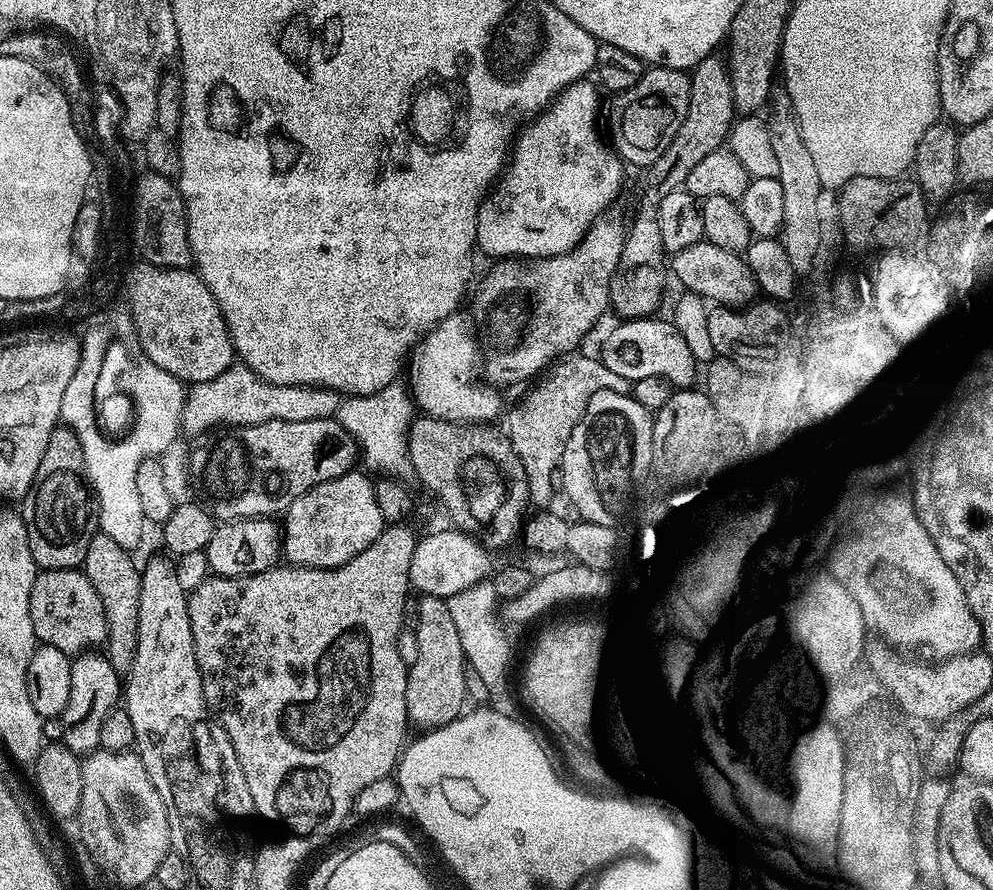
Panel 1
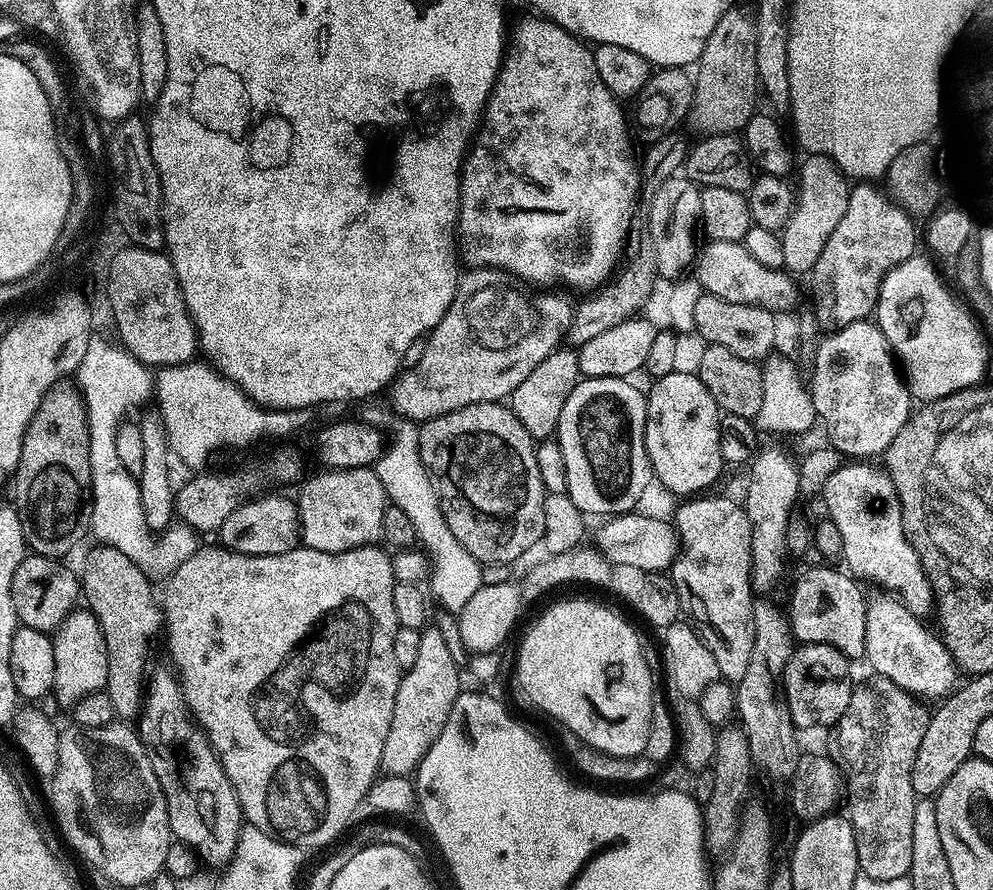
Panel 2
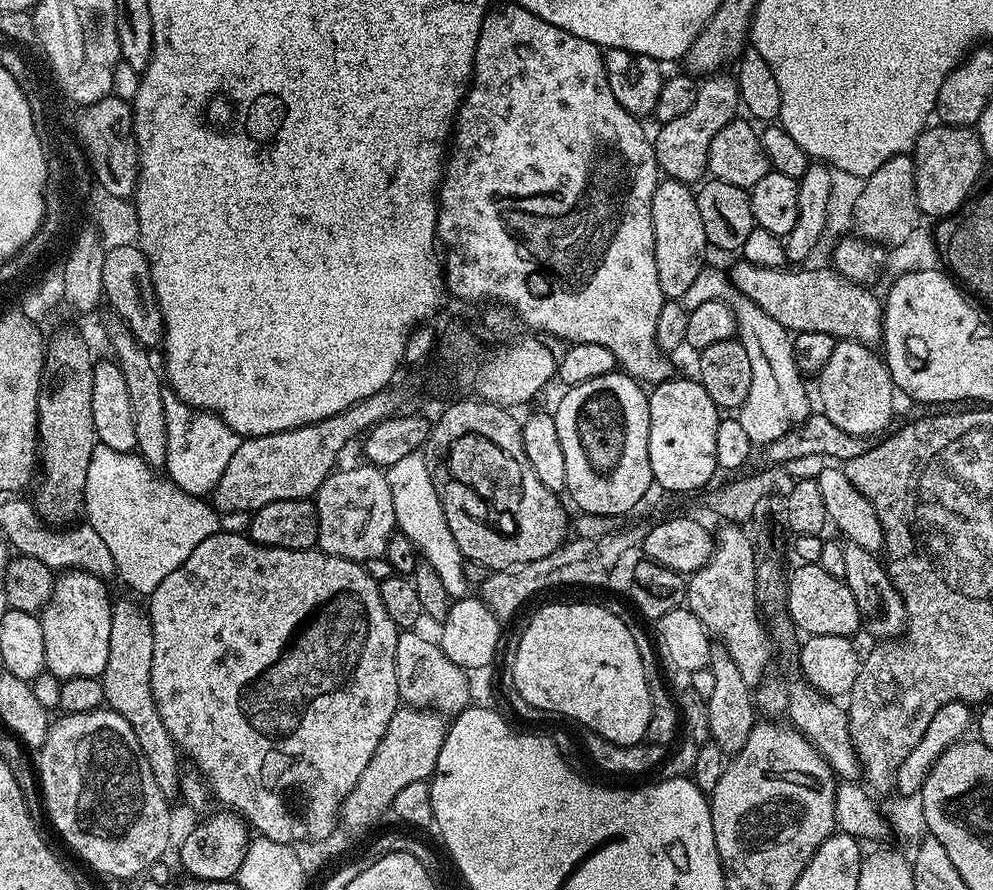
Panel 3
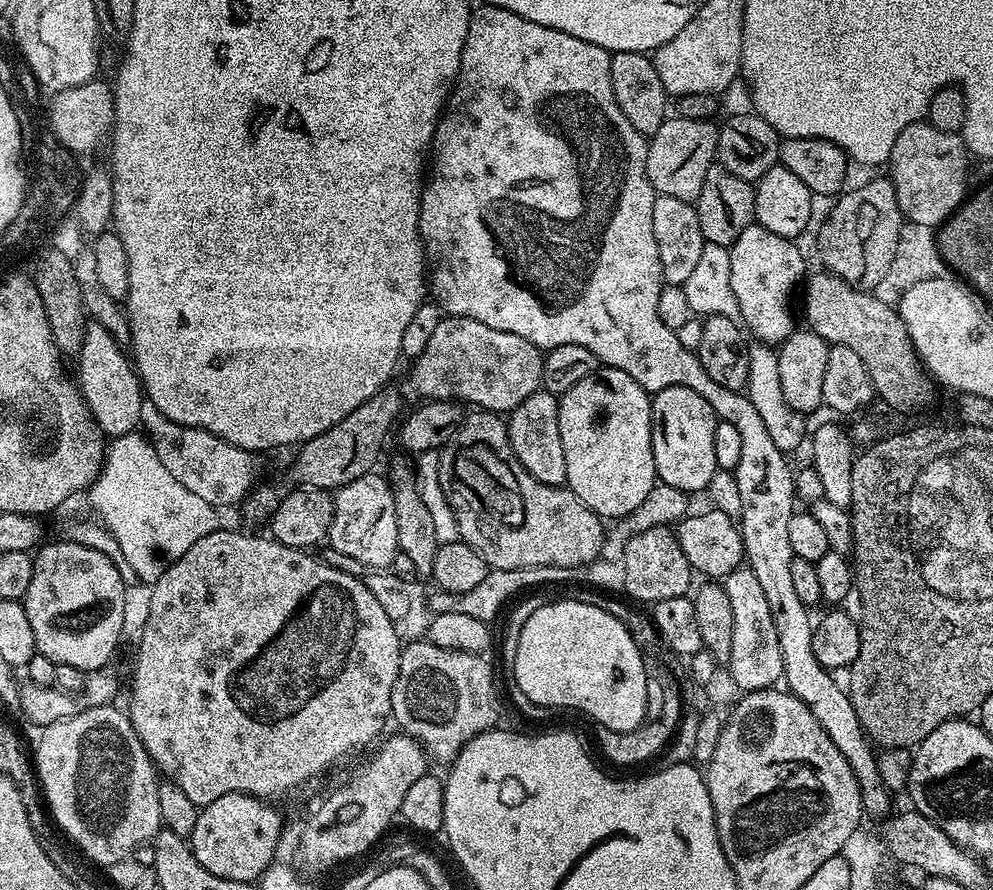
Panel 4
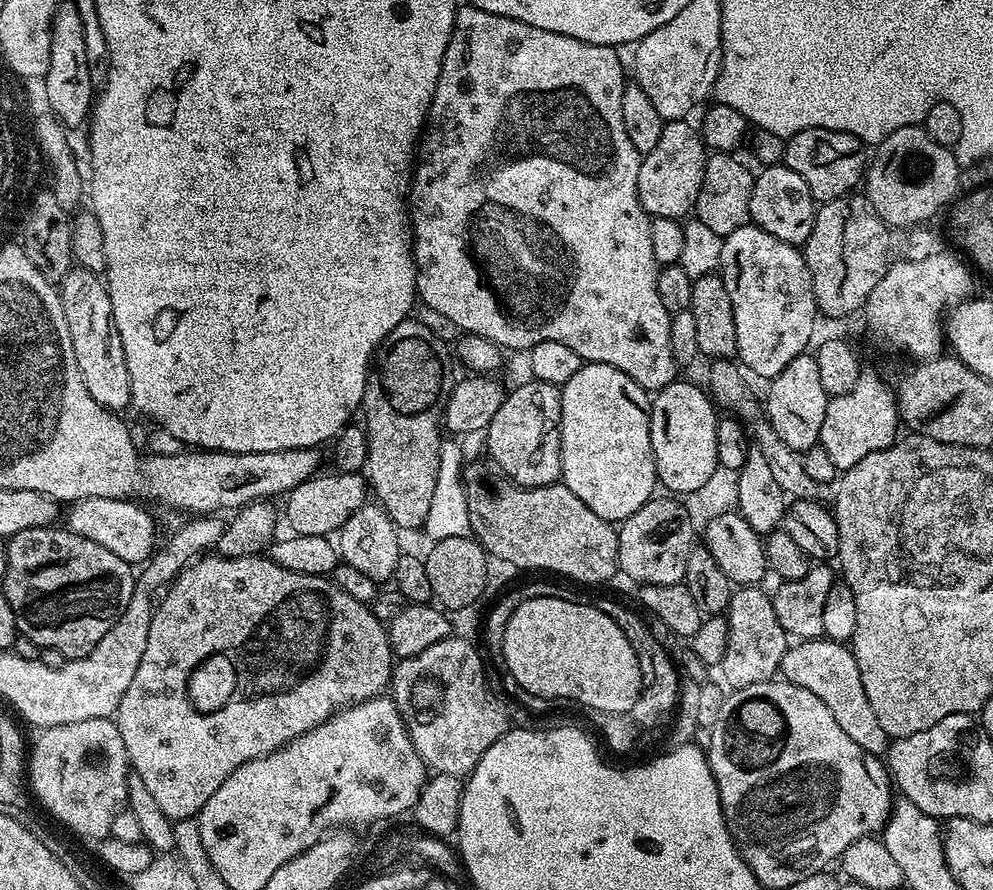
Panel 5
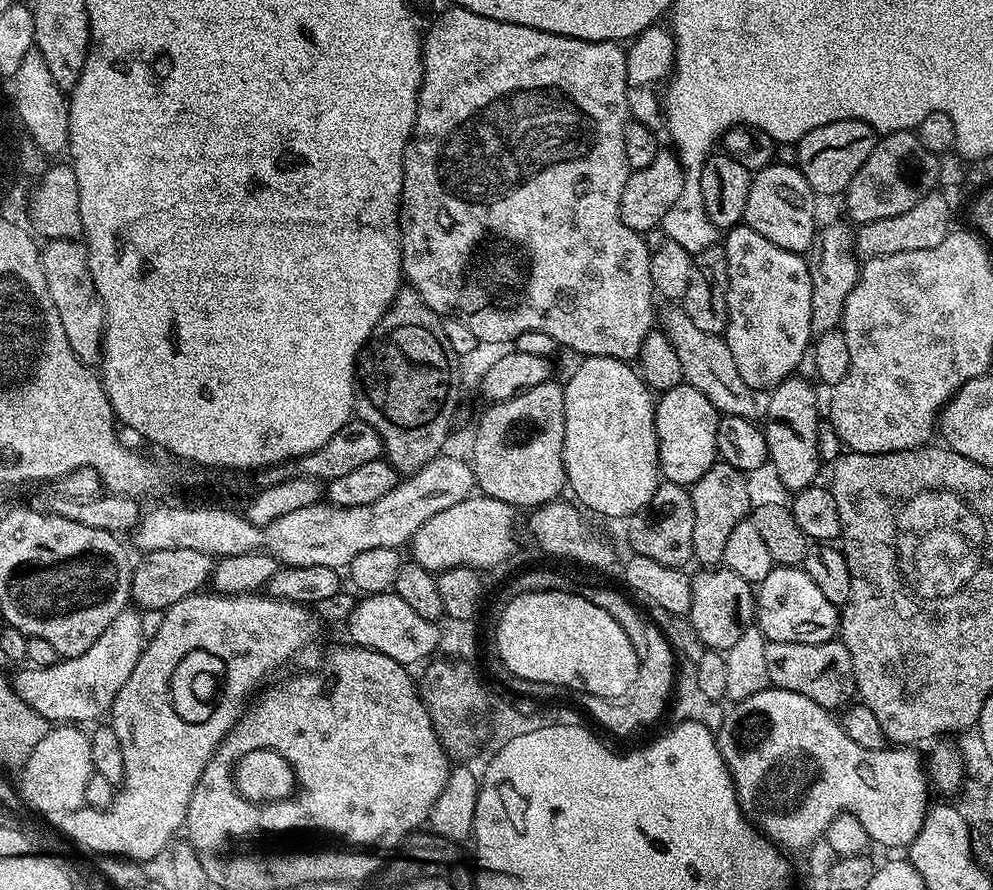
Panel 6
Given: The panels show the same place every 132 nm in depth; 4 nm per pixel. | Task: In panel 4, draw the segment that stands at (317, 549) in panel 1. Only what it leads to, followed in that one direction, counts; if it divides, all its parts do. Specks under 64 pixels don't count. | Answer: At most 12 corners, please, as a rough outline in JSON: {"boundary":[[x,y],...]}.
{"boundary":[[389,481],[335,489],[327,543],[388,570],[400,551]]}

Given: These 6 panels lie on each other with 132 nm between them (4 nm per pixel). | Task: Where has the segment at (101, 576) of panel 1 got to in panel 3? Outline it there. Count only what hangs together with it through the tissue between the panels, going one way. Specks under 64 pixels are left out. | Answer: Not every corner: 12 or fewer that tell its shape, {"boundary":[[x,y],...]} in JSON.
{"boundary":[[116,600],[104,703],[118,713],[169,801],[180,759],[150,686],[147,611]]}

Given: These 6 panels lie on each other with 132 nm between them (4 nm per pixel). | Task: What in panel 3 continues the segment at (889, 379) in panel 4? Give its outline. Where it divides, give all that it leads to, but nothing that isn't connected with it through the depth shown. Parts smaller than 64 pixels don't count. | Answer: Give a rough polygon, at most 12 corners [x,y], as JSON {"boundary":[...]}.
{"boundary":[[831,267],[763,268],[732,285],[789,333],[876,346],[884,309]]}

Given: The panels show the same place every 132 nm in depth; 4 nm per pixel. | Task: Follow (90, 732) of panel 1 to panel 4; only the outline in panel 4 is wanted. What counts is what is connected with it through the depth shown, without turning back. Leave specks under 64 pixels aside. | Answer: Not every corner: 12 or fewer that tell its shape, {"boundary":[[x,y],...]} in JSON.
{"boundary":[[62,538],[22,601],[36,651],[85,674],[124,632],[124,576]]}

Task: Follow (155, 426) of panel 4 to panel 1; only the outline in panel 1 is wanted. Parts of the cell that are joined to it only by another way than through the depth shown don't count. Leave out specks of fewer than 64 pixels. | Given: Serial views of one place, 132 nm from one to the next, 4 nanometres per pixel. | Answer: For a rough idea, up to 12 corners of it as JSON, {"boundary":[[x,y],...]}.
{"boundary":[[243,364],[187,389],[196,436],[271,420],[331,420],[341,393],[266,382]]}

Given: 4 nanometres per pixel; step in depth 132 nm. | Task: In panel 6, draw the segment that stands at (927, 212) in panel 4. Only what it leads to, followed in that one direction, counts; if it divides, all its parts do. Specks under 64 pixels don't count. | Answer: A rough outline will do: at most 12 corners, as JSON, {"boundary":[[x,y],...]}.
{"boundary":[[915,131],[877,139],[842,194],[857,225],[906,214],[939,181]]}

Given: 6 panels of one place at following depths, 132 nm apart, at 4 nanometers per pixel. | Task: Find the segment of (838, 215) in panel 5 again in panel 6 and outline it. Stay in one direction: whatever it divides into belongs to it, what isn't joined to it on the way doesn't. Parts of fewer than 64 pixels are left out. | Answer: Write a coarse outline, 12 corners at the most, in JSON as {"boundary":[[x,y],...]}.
{"boundary":[[823,225],[807,257],[813,333],[841,327],[860,281],[854,232]]}

